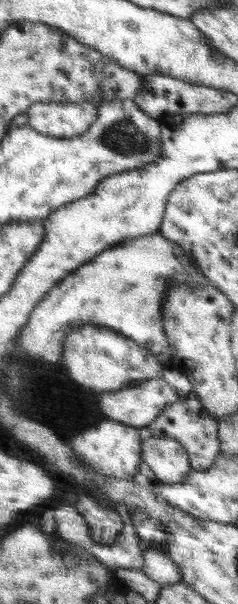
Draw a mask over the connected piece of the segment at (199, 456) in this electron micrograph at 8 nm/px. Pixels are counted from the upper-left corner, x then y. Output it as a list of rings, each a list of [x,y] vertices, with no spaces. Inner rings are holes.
[[[189,397],[166,406],[158,418],[146,427],[152,437],[172,438],[182,444],[188,454],[192,471],[207,470],[221,453],[221,443],[217,435],[217,420],[210,417],[209,413],[196,397]]]

